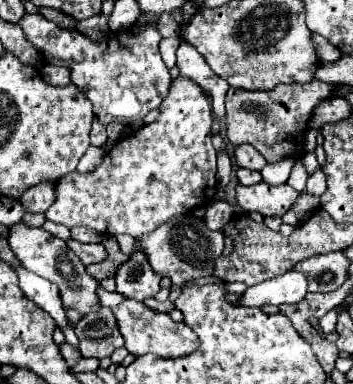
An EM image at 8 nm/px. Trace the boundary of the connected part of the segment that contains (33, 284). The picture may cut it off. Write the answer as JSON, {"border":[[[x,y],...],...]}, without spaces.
{"border":[[[18,266],[16,268],[16,274],[18,274],[18,282],[20,282],[20,288],[22,292],[32,300],[36,302],[40,308],[44,308],[58,324],[58,328],[64,332],[66,336],[66,342],[72,344],[76,350],[78,350],[78,336],[74,332],[74,326],[70,324],[68,316],[66,316],[66,310],[62,308],[60,304],[60,294],[58,294],[58,288],[56,284],[28,272],[26,268]]]}

